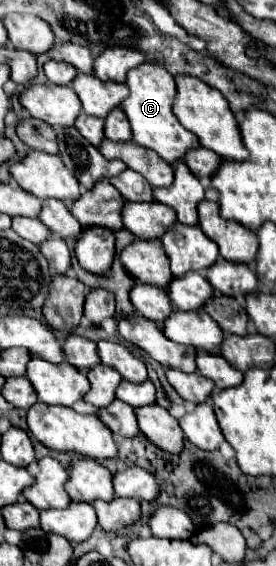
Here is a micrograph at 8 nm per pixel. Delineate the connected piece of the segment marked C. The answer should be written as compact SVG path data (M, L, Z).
M141 64L137 68L131 68L127 72L127 80L125 80L127 88L129 88L129 96L121 102L121 110L127 114L129 122L131 122L131 130L133 130L133 140L149 150L155 150L165 162L175 164L177 160L183 158L183 152L187 152L187 148L197 148L197 136L193 132L189 132L187 128L181 126L181 122L175 118L175 114L171 112L171 104L173 104L173 96L175 96L175 80L173 76L157 64Z

